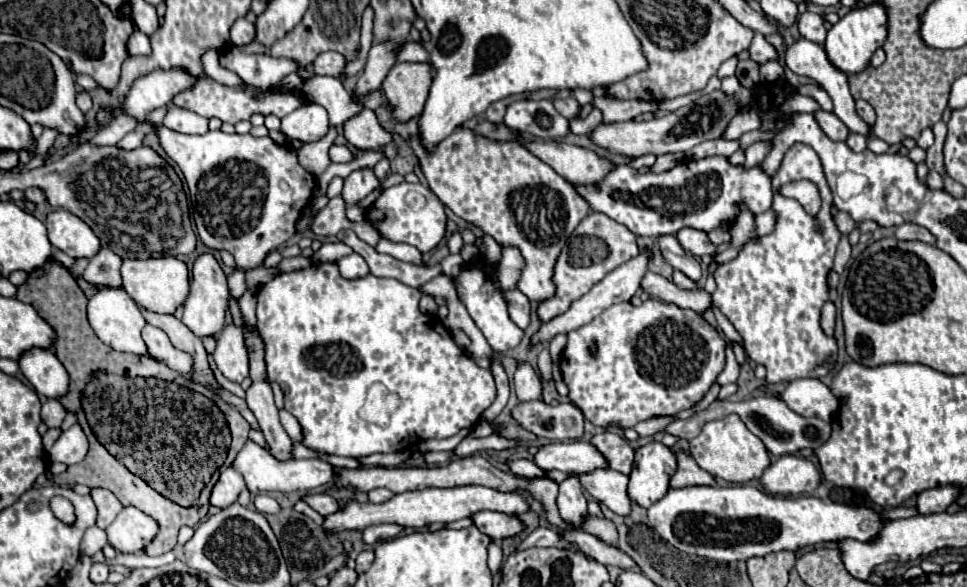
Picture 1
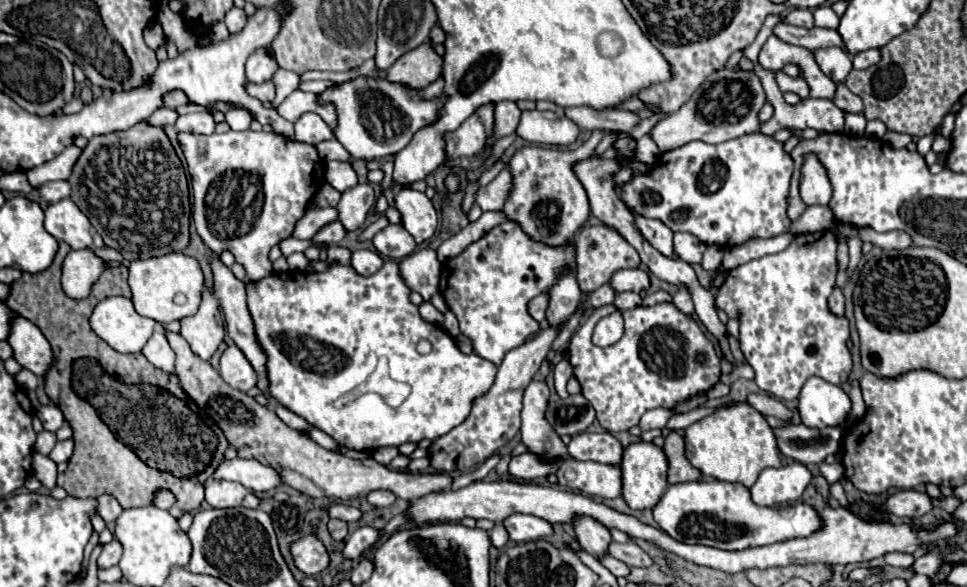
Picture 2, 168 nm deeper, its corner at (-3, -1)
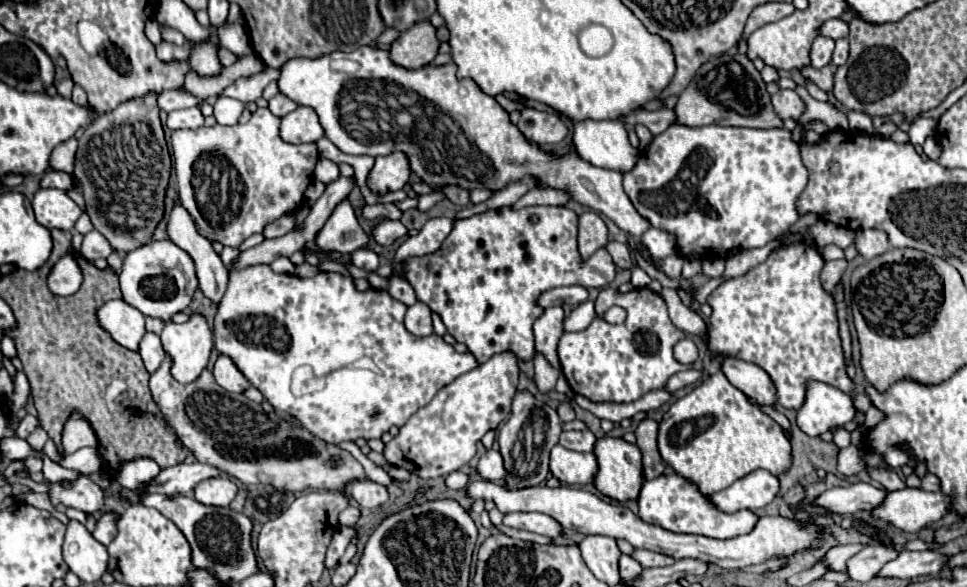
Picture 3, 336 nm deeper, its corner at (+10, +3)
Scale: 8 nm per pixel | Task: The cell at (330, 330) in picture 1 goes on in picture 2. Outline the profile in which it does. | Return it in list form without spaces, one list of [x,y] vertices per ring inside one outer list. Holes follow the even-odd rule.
[[[387,260],[383,264],[383,268],[373,276],[359,276],[351,266],[331,266],[327,272],[315,272],[315,274],[309,274],[309,272],[303,274],[303,272],[293,270],[293,272],[283,272],[283,274],[275,272],[275,274],[269,274],[269,276],[257,280],[257,282],[247,282],[245,290],[247,290],[247,308],[249,308],[249,314],[253,318],[253,326],[255,326],[255,336],[257,336],[257,342],[267,356],[265,368],[267,368],[267,380],[269,380],[269,396],[273,396],[285,408],[289,408],[297,416],[305,418],[307,422],[311,422],[319,430],[333,436],[343,446],[349,446],[349,448],[355,448],[355,450],[375,450],[379,446],[401,446],[405,442],[419,442],[423,438],[433,440],[435,436],[443,436],[451,428],[459,426],[469,416],[471,400],[475,400],[475,396],[481,396],[483,392],[487,392],[487,388],[491,388],[491,384],[495,380],[497,366],[493,362],[477,356],[475,352],[463,354],[457,348],[455,340],[447,332],[443,332],[435,324],[425,322],[419,316],[417,306],[411,304],[411,300],[409,300],[411,290],[401,280],[397,262],[393,262],[393,260]],[[419,340],[431,342],[433,348],[431,348],[429,354],[417,352]]]

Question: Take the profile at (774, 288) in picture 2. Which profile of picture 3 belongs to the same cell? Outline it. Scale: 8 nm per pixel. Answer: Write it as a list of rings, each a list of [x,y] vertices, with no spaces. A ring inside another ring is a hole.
[[[800,240],[782,244],[780,248],[770,252],[766,262],[750,268],[742,276],[724,280],[708,296],[708,304],[712,306],[708,348],[716,354],[732,356],[760,366],[772,378],[772,384],[776,388],[776,402],[784,408],[798,410],[802,406],[806,380],[820,380],[830,386],[838,386],[846,394],[852,394],[852,380],[846,374],[844,354],[840,346],[834,298],[820,286],[822,266],[824,258],[812,242]]]

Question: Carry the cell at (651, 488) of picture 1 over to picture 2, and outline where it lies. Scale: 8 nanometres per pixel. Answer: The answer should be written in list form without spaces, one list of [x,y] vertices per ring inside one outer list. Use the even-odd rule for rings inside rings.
[[[653,442],[629,444],[623,450],[621,472],[623,472],[621,496],[625,498],[627,506],[633,510],[653,508],[661,500],[663,492],[667,490],[667,456],[663,456],[663,450],[657,448]]]

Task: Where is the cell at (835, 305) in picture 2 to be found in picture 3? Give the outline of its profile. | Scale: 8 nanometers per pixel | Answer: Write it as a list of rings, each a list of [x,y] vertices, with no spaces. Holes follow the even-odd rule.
[[[836,260],[836,262],[826,262],[824,264],[820,280],[822,280],[822,288],[828,294],[832,294],[834,286],[840,282],[840,276],[842,276],[844,270],[846,270],[846,260]]]

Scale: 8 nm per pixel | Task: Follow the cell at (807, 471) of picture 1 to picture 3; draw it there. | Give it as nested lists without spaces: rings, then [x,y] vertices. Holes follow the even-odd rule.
[[[754,470],[748,476],[736,480],[726,490],[712,494],[712,502],[724,512],[738,512],[742,508],[758,510],[770,504],[780,492],[778,476],[766,470]]]

